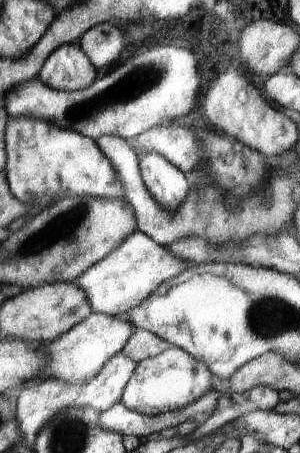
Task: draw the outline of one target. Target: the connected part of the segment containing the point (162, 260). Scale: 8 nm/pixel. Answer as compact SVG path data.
M136 231L123 241L120 249L96 264L94 268L88 269L78 279L78 283L91 295L94 311L125 318L132 308L142 304L160 284L178 276L188 267L191 265L186 260L152 241L147 234Z

